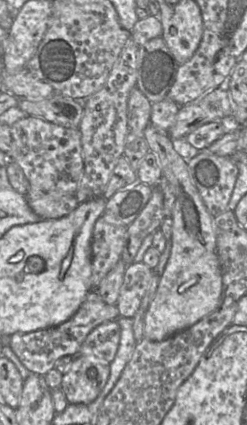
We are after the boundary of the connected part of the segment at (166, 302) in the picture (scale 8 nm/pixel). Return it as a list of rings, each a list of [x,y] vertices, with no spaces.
[[[150,124],[144,131],[144,138],[150,152],[158,157],[163,177],[174,187],[176,197],[172,213],[170,258],[144,318],[144,337],[151,341],[162,341],[217,310],[222,303],[223,284],[214,217],[209,213],[191,178],[187,162],[174,149],[168,131]]]

